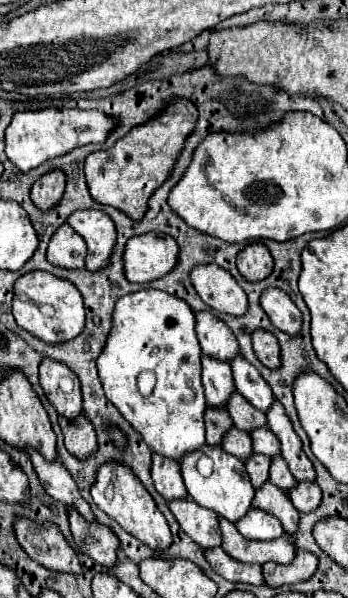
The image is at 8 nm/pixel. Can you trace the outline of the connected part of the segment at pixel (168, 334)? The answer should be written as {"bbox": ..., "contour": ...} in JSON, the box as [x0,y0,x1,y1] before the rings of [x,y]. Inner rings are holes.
{"bbox":[98,290,206,460],"contour":[[[138,290],[122,296],[116,302],[112,314],[112,328],[106,338],[106,346],[102,348],[98,360],[98,374],[104,388],[106,398],[120,410],[120,414],[132,424],[136,432],[140,432],[142,440],[150,446],[150,450],[180,460],[188,450],[198,450],[206,444],[204,438],[204,388],[200,382],[200,346],[194,334],[194,310],[180,298],[170,296],[162,290]],[[144,370],[156,372],[156,386],[150,396],[142,396],[138,390],[138,374]]]}

